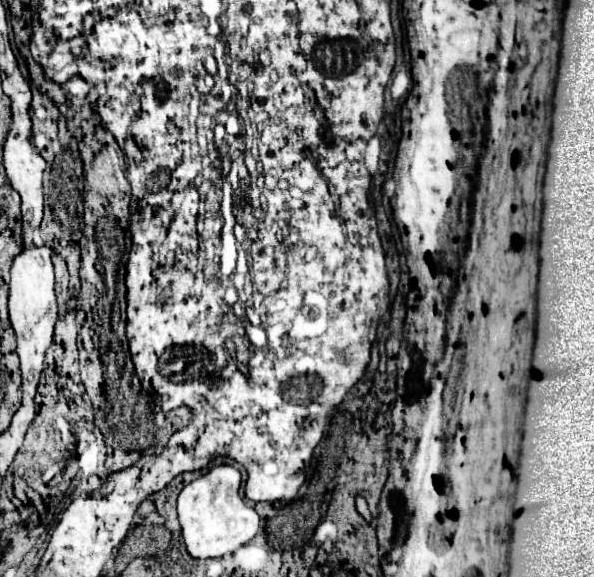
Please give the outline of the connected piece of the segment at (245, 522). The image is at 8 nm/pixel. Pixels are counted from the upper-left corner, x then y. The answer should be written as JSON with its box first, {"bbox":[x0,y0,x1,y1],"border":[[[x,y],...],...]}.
{"bbox":[177,466,259,558],"border":[[[217,466],[213,468],[209,474],[201,476],[199,480],[193,480],[191,484],[187,484],[177,500],[177,512],[179,512],[179,522],[183,526],[183,538],[187,544],[187,552],[193,558],[219,558],[225,554],[235,552],[239,546],[247,544],[249,540],[253,540],[259,532],[259,514],[255,512],[253,506],[249,506],[241,494],[241,472],[233,466]]]}

